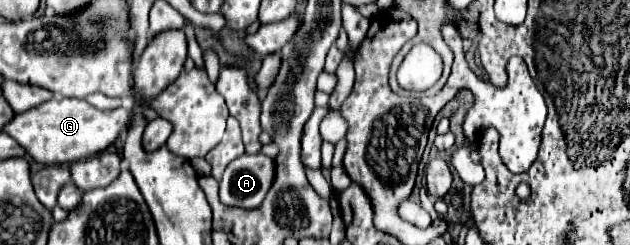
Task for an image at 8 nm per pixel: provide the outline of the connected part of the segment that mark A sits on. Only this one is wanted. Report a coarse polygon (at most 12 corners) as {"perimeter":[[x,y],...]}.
{"perimeter":[[245,153],[227,165],[219,199],[255,209],[267,195],[275,163]]}

